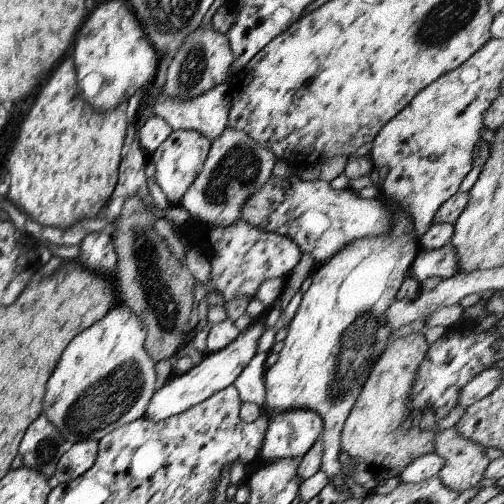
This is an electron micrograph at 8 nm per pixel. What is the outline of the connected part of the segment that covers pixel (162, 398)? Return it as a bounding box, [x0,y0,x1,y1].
[144,313,266,422]

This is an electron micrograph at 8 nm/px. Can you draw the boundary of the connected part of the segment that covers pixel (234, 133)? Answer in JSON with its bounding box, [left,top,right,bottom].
[180,126,277,228]

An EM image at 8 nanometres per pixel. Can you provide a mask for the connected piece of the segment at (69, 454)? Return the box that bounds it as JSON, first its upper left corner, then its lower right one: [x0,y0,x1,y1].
[49,439,99,485]

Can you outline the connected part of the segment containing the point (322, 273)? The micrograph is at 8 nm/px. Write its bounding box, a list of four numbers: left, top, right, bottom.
[262,200,420,489]

